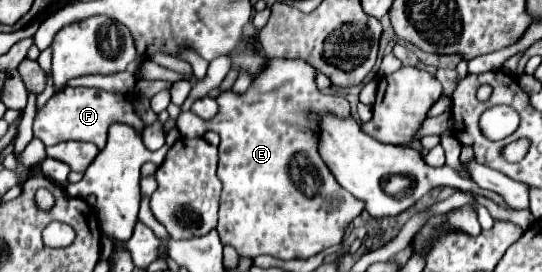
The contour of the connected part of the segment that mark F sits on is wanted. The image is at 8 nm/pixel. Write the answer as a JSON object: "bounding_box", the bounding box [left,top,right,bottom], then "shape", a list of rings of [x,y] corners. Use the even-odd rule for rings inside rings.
{"bounding_box":[34,87,144,151],"shape":[[[66,87],[64,91],[52,95],[44,107],[38,109],[34,117],[34,137],[44,145],[54,145],[70,139],[90,141],[102,151],[108,139],[108,127],[112,123],[126,123],[134,127],[138,133],[144,129],[144,121],[134,111],[134,95],[132,93],[112,93],[96,87]]]}

